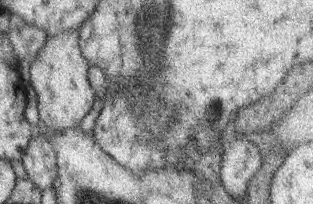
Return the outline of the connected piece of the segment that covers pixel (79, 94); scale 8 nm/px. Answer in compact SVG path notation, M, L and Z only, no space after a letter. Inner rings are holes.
M80 28L65 30L56 36L50 36L30 66L30 83L38 96L40 122L53 130L62 131L81 125L83 118L92 110L92 104L94 104L95 92L91 88L88 78L90 64L82 54L79 31Z

